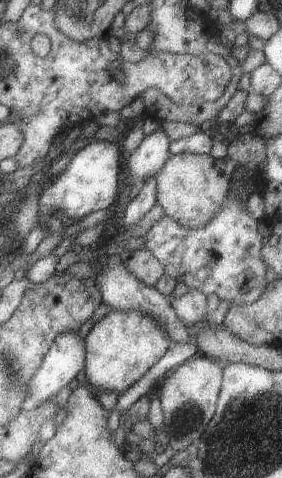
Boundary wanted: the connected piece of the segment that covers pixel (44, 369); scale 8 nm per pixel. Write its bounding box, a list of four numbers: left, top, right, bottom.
[21,329,85,411]

